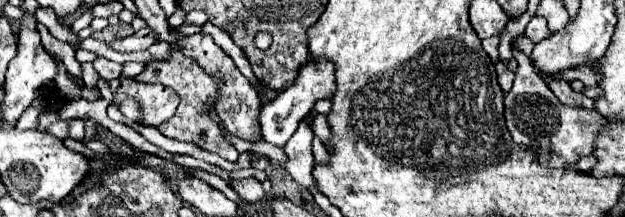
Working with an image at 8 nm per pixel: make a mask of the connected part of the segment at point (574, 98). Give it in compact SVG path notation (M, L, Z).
M551 80L549 82L549 88L553 90L553 94L567 106L573 106L573 108L587 108L587 110L595 110L595 100L587 98L585 94L579 94L575 92L569 84L565 82L557 82L557 80Z

